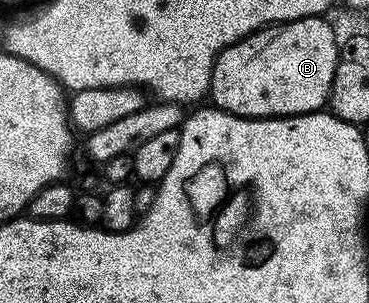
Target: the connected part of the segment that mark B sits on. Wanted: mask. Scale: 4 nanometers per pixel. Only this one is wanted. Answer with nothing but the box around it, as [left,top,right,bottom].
[209,17,340,117]

